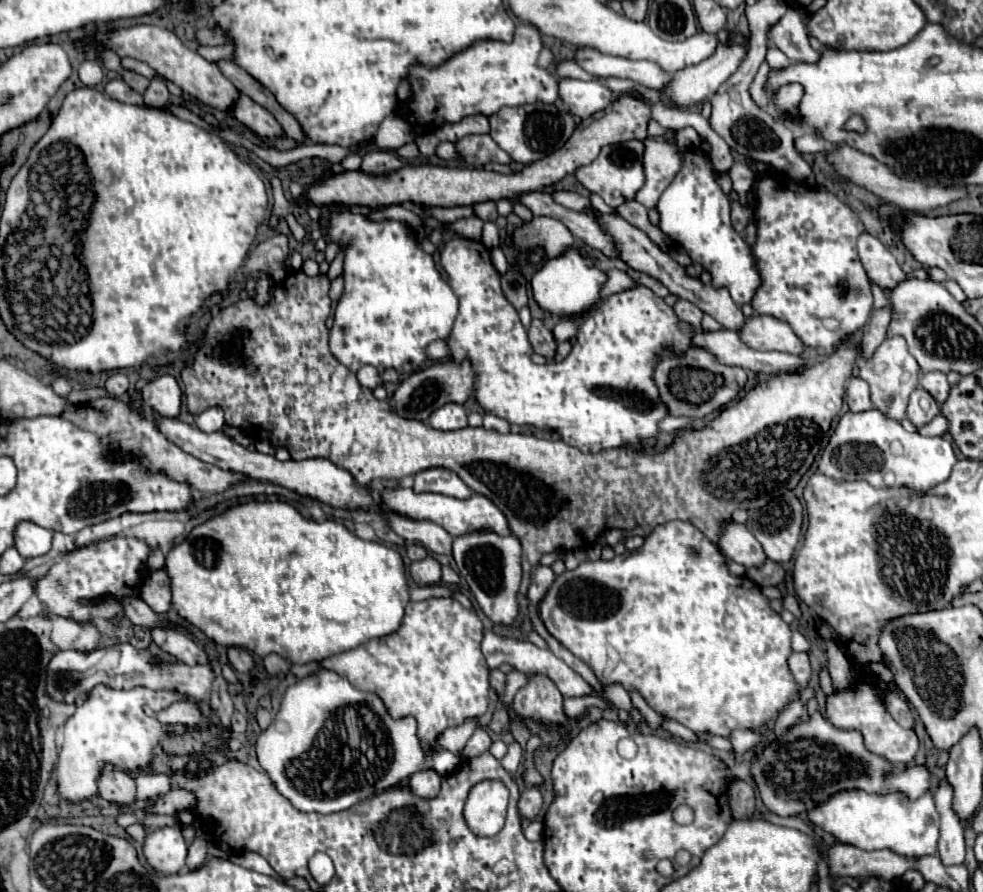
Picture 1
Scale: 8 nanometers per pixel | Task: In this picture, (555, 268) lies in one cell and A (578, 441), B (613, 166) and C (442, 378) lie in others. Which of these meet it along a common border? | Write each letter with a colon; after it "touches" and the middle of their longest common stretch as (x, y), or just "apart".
A: touches (592, 309)
B: apart
C: apart

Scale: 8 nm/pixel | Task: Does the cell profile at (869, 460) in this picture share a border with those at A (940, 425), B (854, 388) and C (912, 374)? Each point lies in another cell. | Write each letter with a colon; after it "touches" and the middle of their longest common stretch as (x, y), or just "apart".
A: touches (928, 435)
B: touches (858, 411)
C: touches (886, 414)

